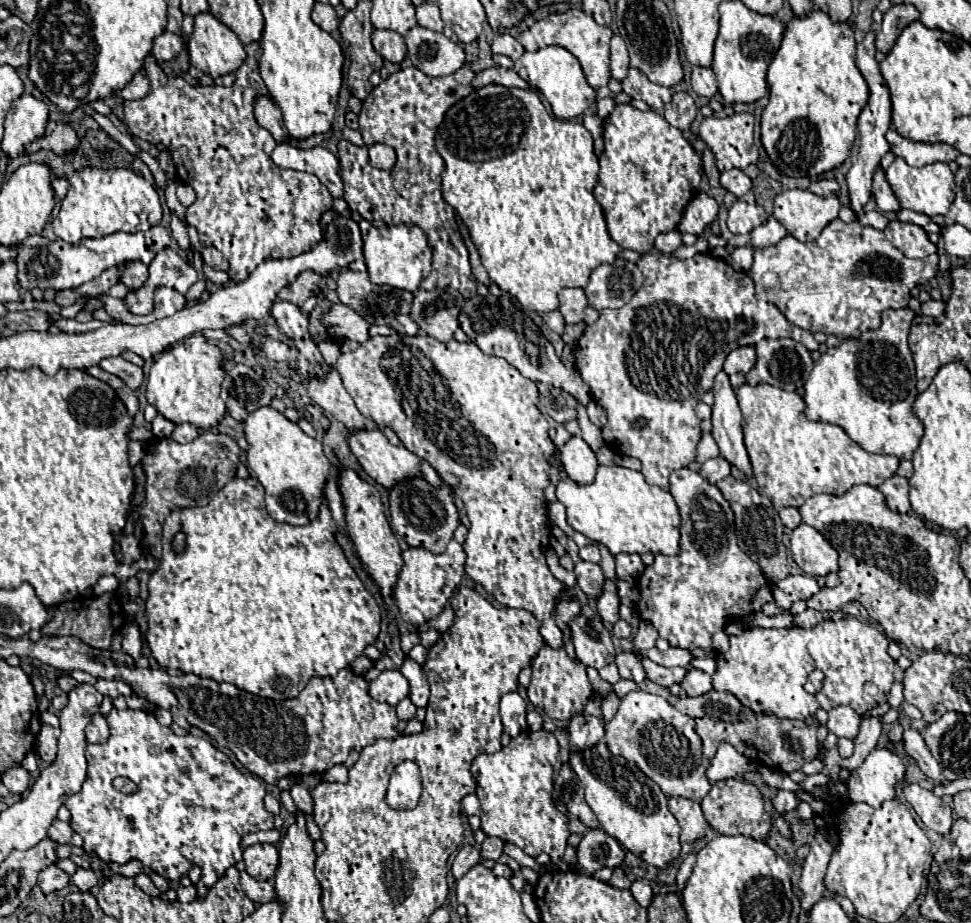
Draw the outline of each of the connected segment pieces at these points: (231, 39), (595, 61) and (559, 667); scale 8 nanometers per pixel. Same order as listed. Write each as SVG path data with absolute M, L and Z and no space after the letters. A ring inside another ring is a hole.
M202 12L194 16L194 32L188 40L188 52L190 52L190 64L198 70L210 74L212 78L220 78L224 74L236 72L240 64L246 60L246 52L238 36L220 20L216 20L210 12Z
M576 6L576 8L570 8L568 12L560 12L560 14L554 12L542 20L538 20L534 26L518 34L518 42L528 52L534 52L550 45L566 48L582 64L582 70L588 76L588 84L594 88L600 88L600 86L606 86L610 80L610 52L608 52L610 36L612 36L610 28L600 26L596 20L586 16Z
M542 646L538 656L532 660L532 682L528 686L530 702L542 708L550 718L568 720L572 714L584 710L590 696L592 696L592 686L586 678L586 666L574 664L564 652L564 648L554 650L554 648Z

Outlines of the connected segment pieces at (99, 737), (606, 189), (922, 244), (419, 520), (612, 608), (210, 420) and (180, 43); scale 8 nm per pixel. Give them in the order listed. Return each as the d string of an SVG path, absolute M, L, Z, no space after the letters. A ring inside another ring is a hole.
M96 712L90 720L90 724L86 728L86 740L88 742L100 742L100 744L108 740L108 722L100 712Z
M618 104L604 124L604 154L600 156L598 184L594 198L604 210L610 238L620 248L630 248L638 254L650 252L658 234L676 230L686 204L698 194L702 180L702 158L678 128L672 128L658 112L640 112L630 104Z
M894 220L886 226L884 234L908 258L924 258L936 252L936 246L928 240L924 228L916 224L904 224L900 220Z
M420 476L406 478L406 480L398 482L394 488L390 488L388 508L390 508L392 528L398 532L398 536L402 536L408 542L408 546L426 548L426 550L438 552L438 554L444 552L448 542L454 538L454 530L460 524L452 486L442 484L442 486L434 488Z
M606 582L604 592L598 598L598 614L600 614L600 618L608 620L610 624L616 624L616 620L620 618L618 616L618 606L620 606L620 600L618 600L618 594L616 594L616 586L614 586L614 582Z
M202 334L188 336L176 346L164 350L162 356L152 364L146 384L146 400L158 410L158 414L174 424L190 422L202 430L214 428L226 412L226 406L220 398L220 384L224 378L222 366L224 360L216 346L208 344Z
M162 32L158 38L154 38L152 56L154 56L158 62L166 62L166 60L172 60L182 48L184 48L184 40L182 40L178 34Z

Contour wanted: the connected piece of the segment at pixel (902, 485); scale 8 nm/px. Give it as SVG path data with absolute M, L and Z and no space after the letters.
M894 474L892 478L884 480L884 482L878 486L878 490L884 492L886 504L888 504L894 512L908 512L908 510L910 510L910 502L908 502L910 484L908 484L908 478L902 478L902 476Z

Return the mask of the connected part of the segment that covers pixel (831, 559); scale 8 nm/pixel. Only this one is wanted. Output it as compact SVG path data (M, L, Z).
M800 524L790 534L790 552L794 562L808 574L826 576L838 570L836 550L808 524Z

